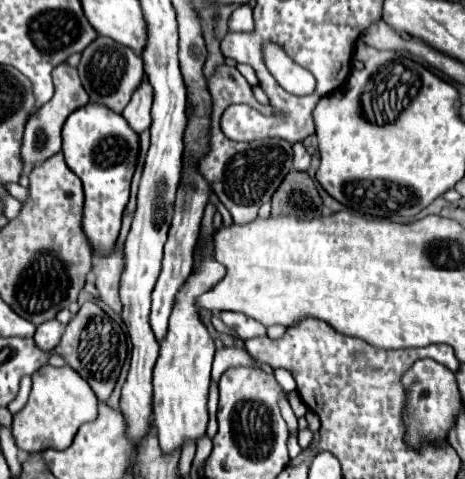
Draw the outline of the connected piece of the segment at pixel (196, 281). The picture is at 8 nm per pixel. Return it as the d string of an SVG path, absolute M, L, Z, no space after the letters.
M211 238L207 240L203 262L195 270L195 274L189 276L185 286L181 288L181 294L177 294L173 316L169 318L169 332L165 336L165 344L161 344L159 358L153 368L153 420L157 428L157 438L163 454L173 454L177 450L183 450L185 442L197 442L207 432L207 400L209 400L209 386L211 386L211 364L215 346L207 332L207 328L201 324L197 308L193 300L207 292L207 288L213 288L217 280L225 276L225 268L213 260L211 252Z

